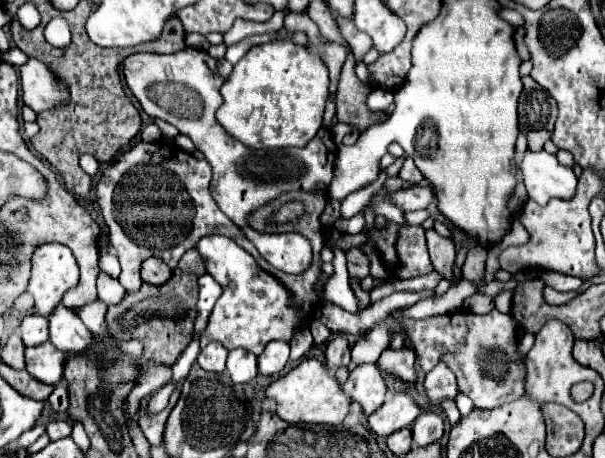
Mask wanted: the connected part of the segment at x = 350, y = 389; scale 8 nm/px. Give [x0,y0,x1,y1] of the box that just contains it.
[342,364,386,416]

